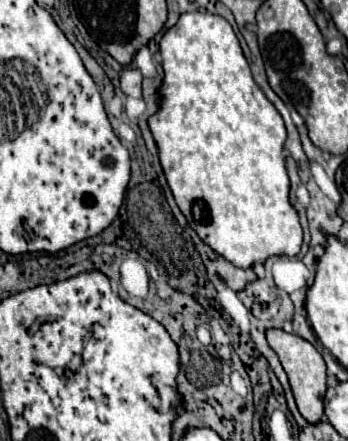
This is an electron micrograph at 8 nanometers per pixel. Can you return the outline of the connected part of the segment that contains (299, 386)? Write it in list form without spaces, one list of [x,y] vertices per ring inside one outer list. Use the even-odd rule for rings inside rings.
[[[272,328],[266,332],[266,340],[270,344],[270,348],[278,354],[282,368],[288,374],[290,380],[290,388],[296,400],[296,406],[300,410],[300,414],[308,420],[308,422],[318,422],[324,414],[324,406],[322,406],[322,398],[324,398],[324,390],[326,390],[326,364],[320,356],[320,352],[304,338],[296,336],[296,334],[288,334],[280,328]]]

